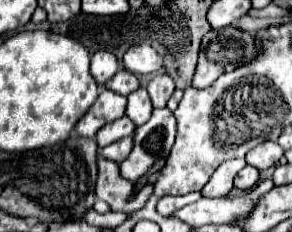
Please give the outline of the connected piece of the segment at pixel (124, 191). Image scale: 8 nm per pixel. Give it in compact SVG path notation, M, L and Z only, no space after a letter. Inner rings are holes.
M99 157L99 177L97 177L97 197L109 203L113 211L131 213L142 209L153 192L153 184L147 184L144 190L138 193L136 201L127 201L133 191L133 183L123 179L119 173L119 163ZM139 194L142 195L140 199Z

